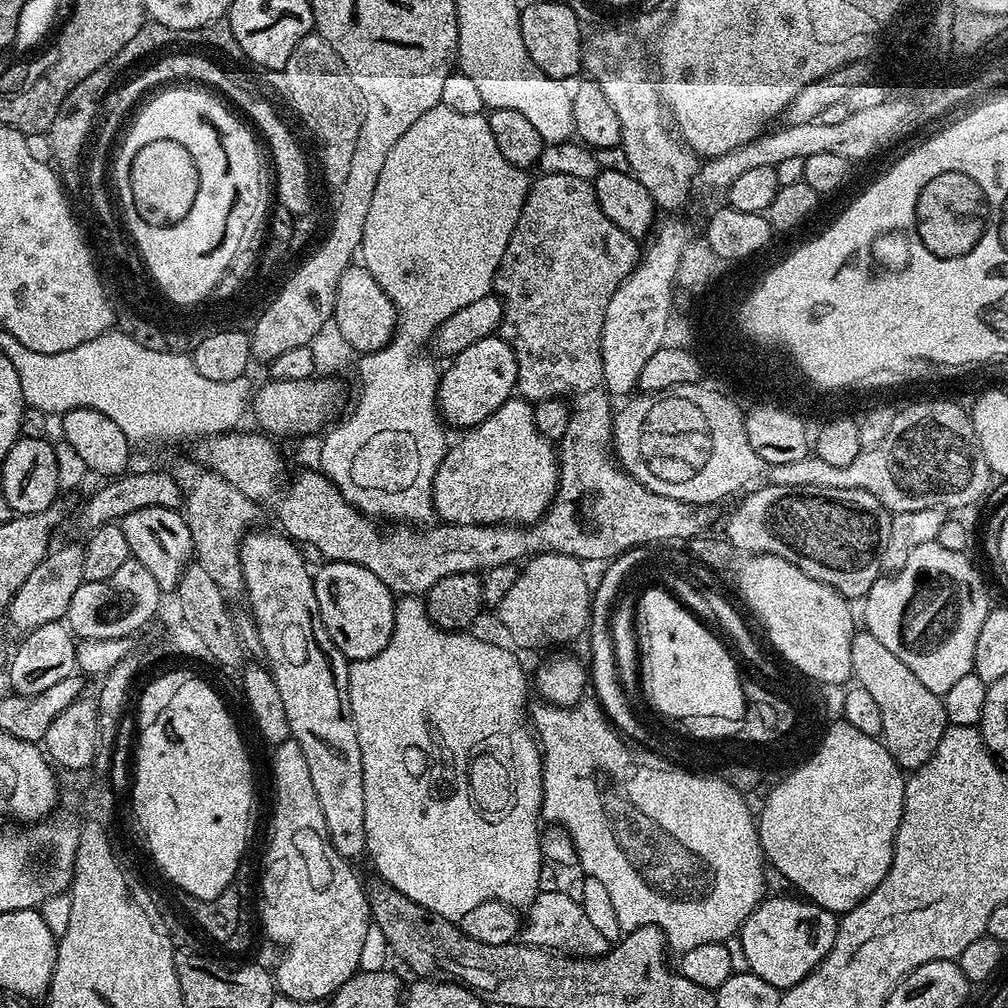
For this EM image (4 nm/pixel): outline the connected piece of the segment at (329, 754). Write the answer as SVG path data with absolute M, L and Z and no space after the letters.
M249 531L240 542L240 565L244 575L244 592L252 607L251 619L264 647L263 659L272 673L282 694L282 706L286 706L286 718L290 722L291 739L302 746L306 754L306 766L310 766L310 778L318 794L318 806L322 806L322 818L326 818L328 837L338 854L349 862L356 862L365 855L366 798L362 786L362 750L358 746L358 734L354 726L354 714L348 689L349 660L330 638L318 610L318 598L313 573L304 565L301 549L283 531Z

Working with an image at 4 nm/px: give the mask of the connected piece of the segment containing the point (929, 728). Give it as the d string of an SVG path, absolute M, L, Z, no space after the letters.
M866 630L853 635L850 662L855 683L873 696L882 713L882 739L886 750L890 750L896 759L896 765L901 770L921 768L936 753L938 742L942 742L950 727L943 699L926 690L926 686L918 682L914 670L910 670L910 666L906 666L898 654L886 650L886 646L882 646L882 642L878 642L878 638Z

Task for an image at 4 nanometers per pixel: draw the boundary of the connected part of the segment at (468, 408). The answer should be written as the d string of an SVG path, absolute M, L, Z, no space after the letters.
M493 334L482 338L482 342L474 342L474 346L466 346L466 350L451 357L449 364L452 365L442 372L436 390L439 415L449 425L457 424L460 430L471 430L490 418L490 414L507 400L513 399L518 366L514 350L499 335Z

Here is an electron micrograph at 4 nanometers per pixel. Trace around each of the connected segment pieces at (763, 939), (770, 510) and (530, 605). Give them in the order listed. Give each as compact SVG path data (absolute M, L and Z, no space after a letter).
M776 896L765 899L752 911L740 926L738 941L740 948L744 951L744 960L747 971L752 972L758 978L770 982L770 986L781 990L792 988L802 978L806 978L826 958L828 951L836 941L836 930L838 927L838 916L835 912L827 912L819 908L817 904L809 902L804 898L787 900L784 896Z
M769 483L758 492L749 491L744 501L728 520L726 539L744 554L777 556L810 574L818 582L830 586L849 602L867 596L874 582L881 579L884 551L890 538L892 513L866 490L838 490L822 486L782 486Z
M541 554L527 561L524 571L528 574L528 592L524 592L524 596L512 596L509 591L496 610L513 645L524 648L550 646L574 640L587 631L592 586L584 577L584 568L576 557L559 554Z

